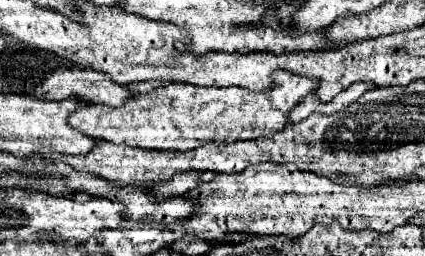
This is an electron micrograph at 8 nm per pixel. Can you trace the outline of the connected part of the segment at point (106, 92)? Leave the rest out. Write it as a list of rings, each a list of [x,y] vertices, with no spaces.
[[[61,67],[51,71],[43,83],[39,83],[31,93],[31,97],[37,97],[41,101],[45,99],[81,99],[85,103],[103,103],[103,105],[113,105],[119,107],[121,103],[125,103],[131,93],[113,83],[107,75],[95,73],[95,71],[83,71],[77,67]]]

